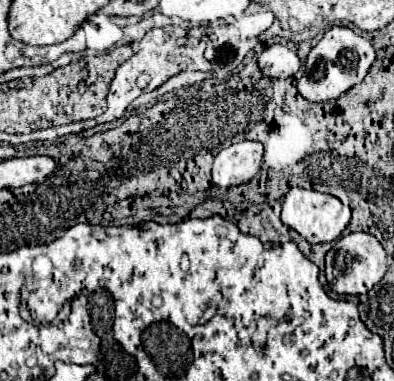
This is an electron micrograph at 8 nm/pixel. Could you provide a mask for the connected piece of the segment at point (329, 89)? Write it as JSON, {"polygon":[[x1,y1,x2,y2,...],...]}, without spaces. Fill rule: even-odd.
{"polygon":[[333,25,323,35,323,39,311,49,305,61,305,75,299,79,297,89,309,101,335,101,341,93,349,91,353,85,363,81,373,61,375,61,375,49,367,39,359,37,349,27]]}

